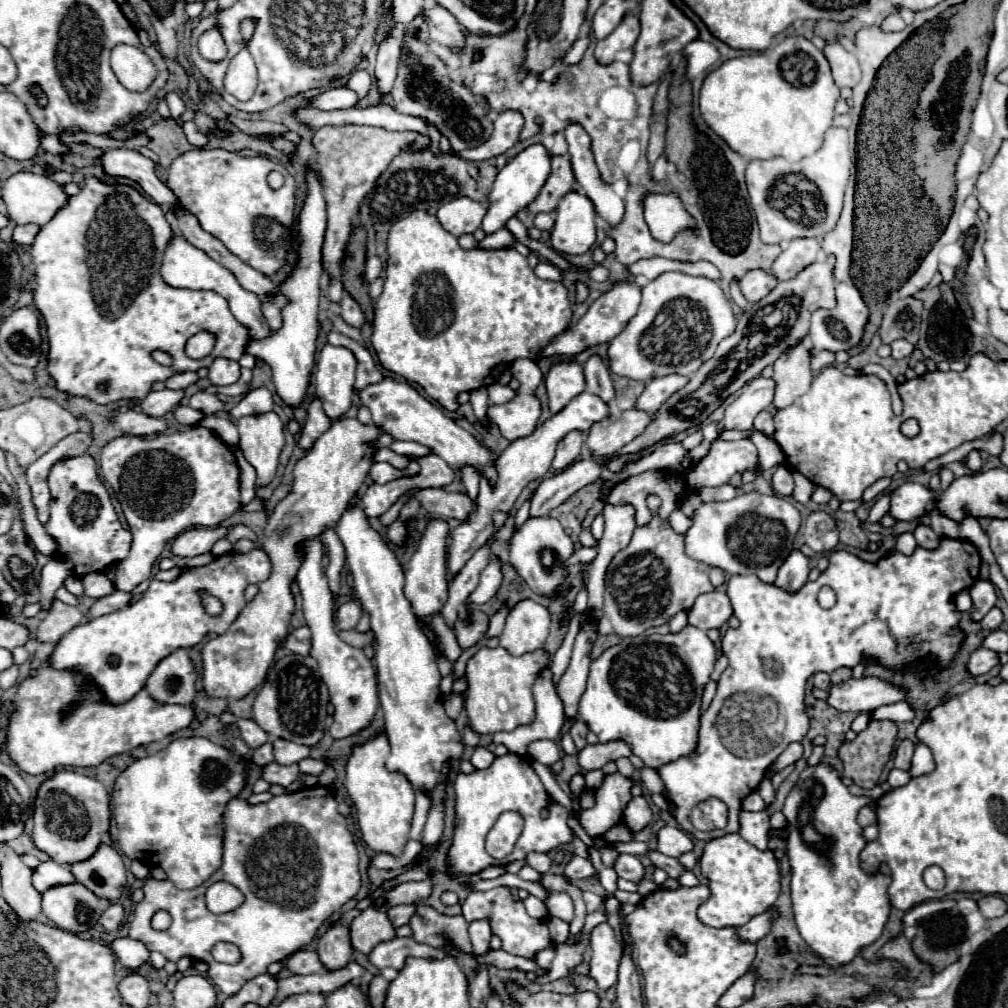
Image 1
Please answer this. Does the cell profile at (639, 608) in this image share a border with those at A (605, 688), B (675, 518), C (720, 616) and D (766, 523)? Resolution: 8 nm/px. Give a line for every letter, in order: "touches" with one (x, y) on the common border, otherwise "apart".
A: touches (634, 635)
B: touches (673, 528)
C: touches (698, 596)
D: touches (691, 556)

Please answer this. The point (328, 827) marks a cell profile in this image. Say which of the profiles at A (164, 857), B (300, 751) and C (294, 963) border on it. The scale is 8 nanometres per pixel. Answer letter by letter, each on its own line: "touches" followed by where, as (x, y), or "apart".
A: touches (221, 856)
B: apart
C: touches (294, 952)

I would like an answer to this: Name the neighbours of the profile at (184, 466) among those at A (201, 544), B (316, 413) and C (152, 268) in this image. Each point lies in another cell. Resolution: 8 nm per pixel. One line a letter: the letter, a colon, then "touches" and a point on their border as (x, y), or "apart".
A: touches (195, 527)
B: apart
C: apart

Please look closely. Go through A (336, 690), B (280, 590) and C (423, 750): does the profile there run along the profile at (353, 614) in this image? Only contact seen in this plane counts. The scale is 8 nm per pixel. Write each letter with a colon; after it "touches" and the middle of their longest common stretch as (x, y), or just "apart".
A: touches (333, 619)
B: apart
C: touches (358, 602)

